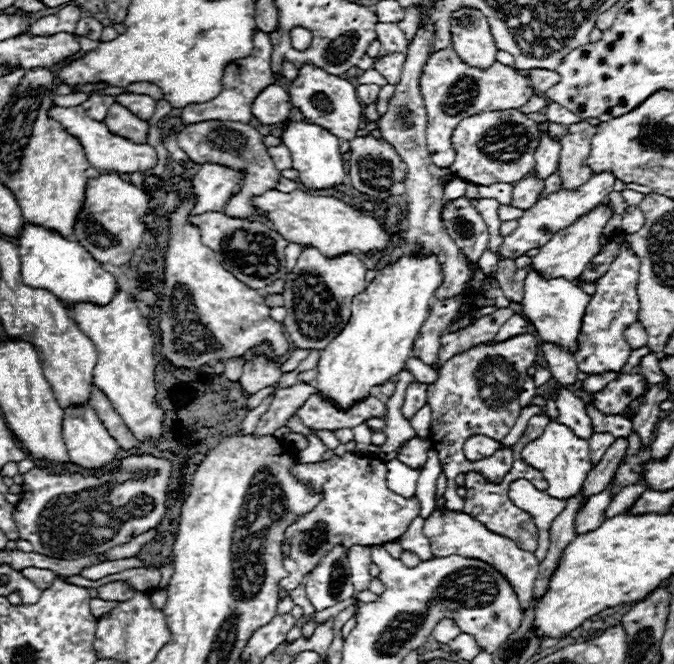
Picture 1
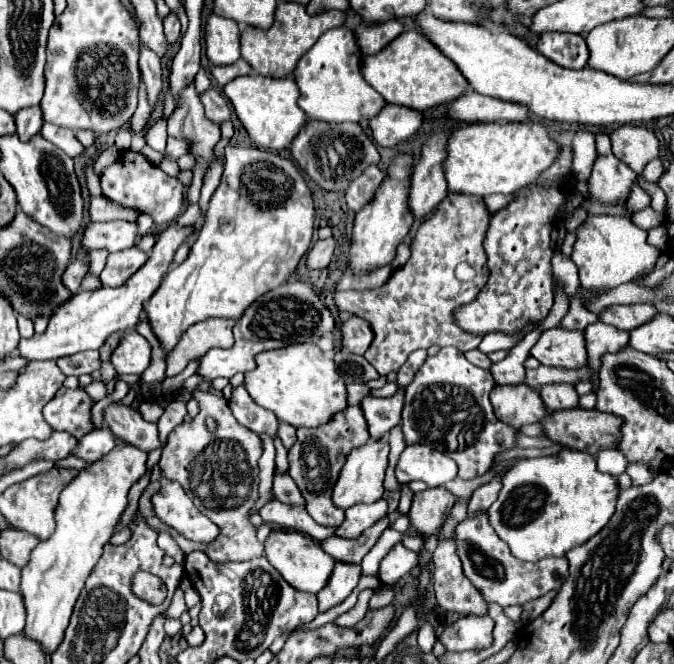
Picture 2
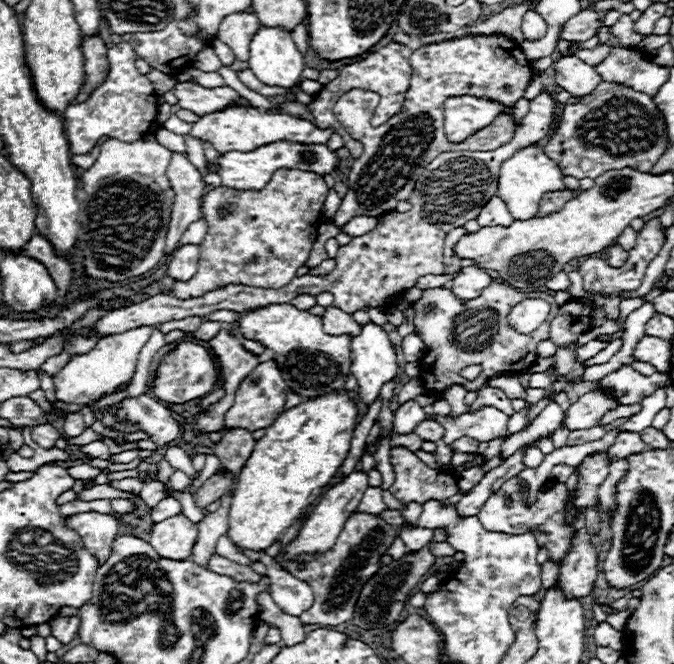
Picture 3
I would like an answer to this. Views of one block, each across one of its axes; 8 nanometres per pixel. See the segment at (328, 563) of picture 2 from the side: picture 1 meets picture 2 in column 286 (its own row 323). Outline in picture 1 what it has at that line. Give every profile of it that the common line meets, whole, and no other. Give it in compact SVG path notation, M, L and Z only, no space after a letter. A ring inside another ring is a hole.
M528 266L526 270L528 270L528 276L524 284L522 316L536 328L536 334L542 342L554 342L560 348L574 354L578 350L578 336L580 336L582 318L590 302L590 296L582 288L578 288L574 282L568 282L564 278L544 280L532 270L532 266Z

